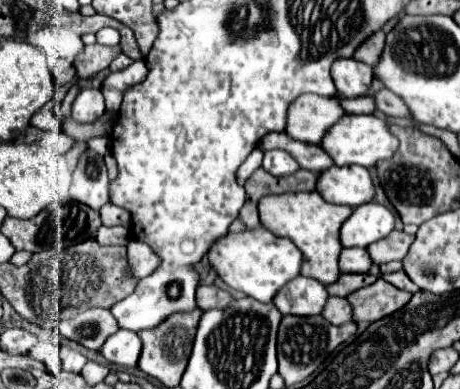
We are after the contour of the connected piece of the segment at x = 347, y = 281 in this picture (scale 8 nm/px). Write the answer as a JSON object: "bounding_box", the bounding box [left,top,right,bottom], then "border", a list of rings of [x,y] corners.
{"bounding_box":[327,273,377,297],"border":[[[343,273],[337,283],[333,283],[333,285],[327,287],[327,291],[329,291],[331,295],[337,295],[337,297],[347,297],[349,293],[353,293],[353,291],[357,291],[357,289],[375,283],[375,279],[377,279],[377,277],[373,277],[373,275],[369,275],[369,273],[365,273],[365,275]]]}

